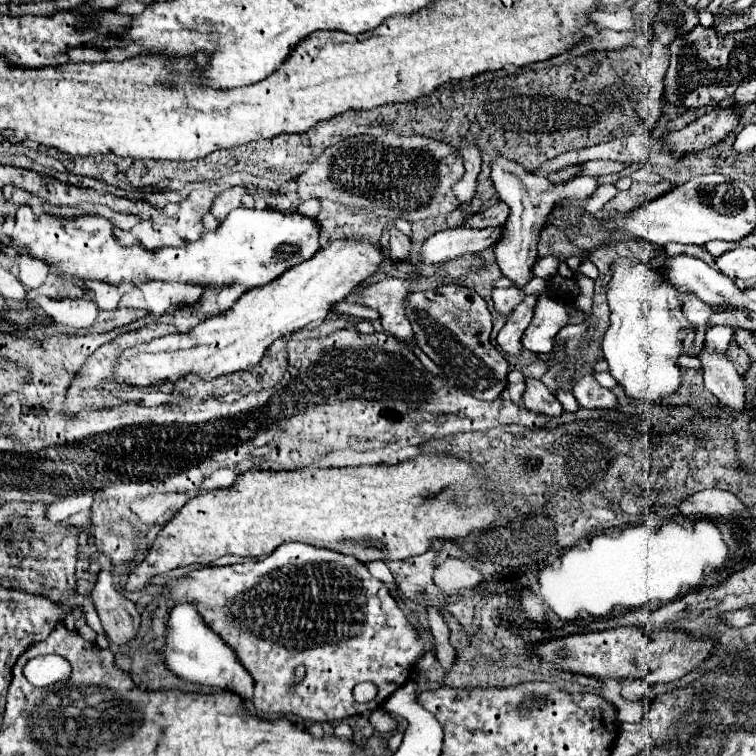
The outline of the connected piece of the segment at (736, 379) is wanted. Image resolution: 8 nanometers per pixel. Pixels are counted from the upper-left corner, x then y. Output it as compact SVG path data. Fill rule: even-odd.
M702 347L696 357L702 363L704 385L718 399L720 405L742 411L744 409L744 381L738 375L732 359L718 351L710 351Z

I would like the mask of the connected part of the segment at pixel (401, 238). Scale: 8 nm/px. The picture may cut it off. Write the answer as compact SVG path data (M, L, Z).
M394 225L388 227L388 233L390 233L390 253L392 253L392 259L394 261L406 259L410 255L410 239L402 231L398 231Z

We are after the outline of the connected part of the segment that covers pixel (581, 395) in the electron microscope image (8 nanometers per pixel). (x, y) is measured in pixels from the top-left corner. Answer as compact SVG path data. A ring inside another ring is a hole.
M592 373L582 375L574 383L572 393L574 393L576 401L580 403L580 407L588 407L588 409L612 409L616 403L614 393L610 389L600 387Z

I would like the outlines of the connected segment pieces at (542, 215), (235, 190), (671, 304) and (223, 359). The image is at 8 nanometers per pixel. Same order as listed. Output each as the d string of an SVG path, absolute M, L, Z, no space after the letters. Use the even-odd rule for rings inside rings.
M496 153L490 167L492 167L492 181L494 181L494 187L496 187L496 193L510 207L508 221L504 225L500 241L494 245L494 253L496 253L500 271L506 277L510 277L516 287L522 287L524 283L530 281L530 271L532 271L536 257L538 257L536 245L538 245L538 239L540 239L540 229L544 227L544 221L550 215L552 207L566 197L588 197L588 195L592 195L598 187L596 177L574 177L566 183L552 185L546 177L534 177L532 173L528 173L520 165L516 165L516 161L508 161L508 159L500 157L500 153Z
M238 185L222 191L220 195L216 195L210 211L216 217L216 221L222 221L236 207L254 207L252 195L244 187L238 187Z
M636 255L618 257L612 263L612 279L608 283L608 305L610 305L610 327L602 341L604 359L610 365L612 377L624 387L626 395L634 399L642 399L646 403L664 401L668 395L672 395L680 387L680 369L678 369L678 355L684 353L684 337L686 329L694 327L686 321L686 317L680 311L680 301L676 289L660 277L658 269L650 269L648 263Z
M356 237L334 241L312 259L294 265L276 281L246 291L238 303L224 315L210 317L190 333L176 333L154 339L122 353L114 377L118 383L150 385L164 379L182 379L194 373L202 379L214 379L222 373L246 371L260 363L272 341L324 321L330 305L346 299L362 281L366 281L382 263L384 253L368 239Z

